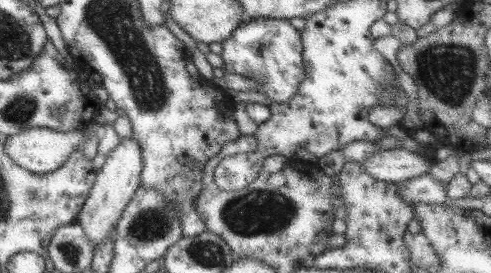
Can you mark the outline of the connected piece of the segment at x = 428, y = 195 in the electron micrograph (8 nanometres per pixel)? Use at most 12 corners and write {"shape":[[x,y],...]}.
{"shape":[[429,173],[398,182],[406,203],[444,205],[446,184]]}

